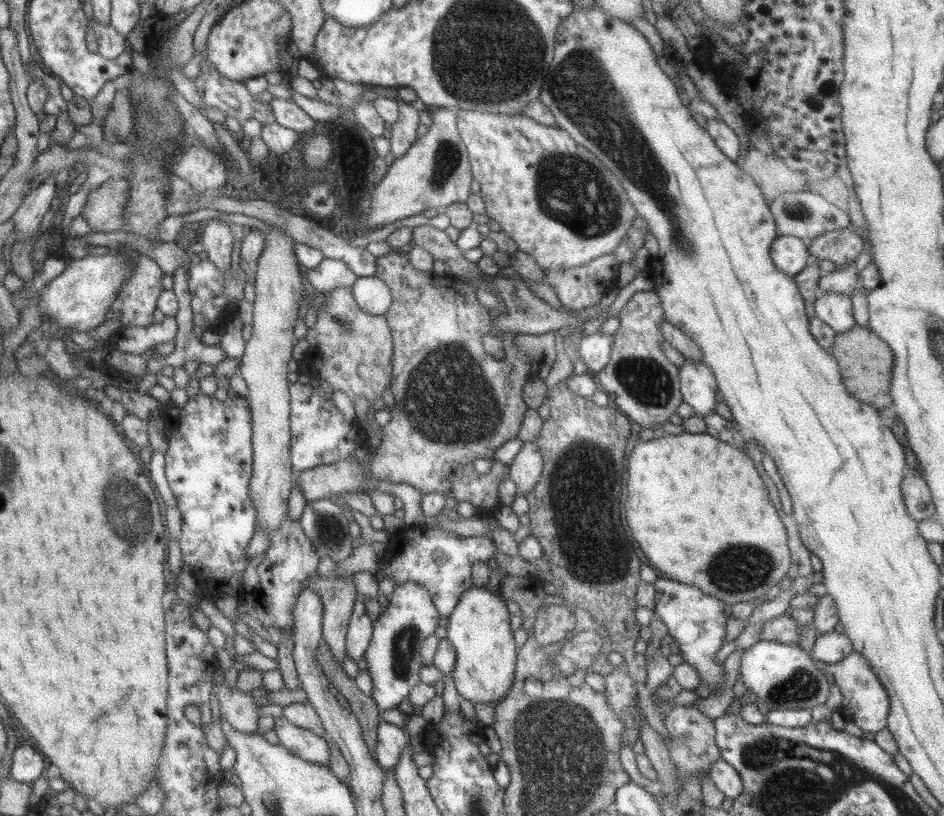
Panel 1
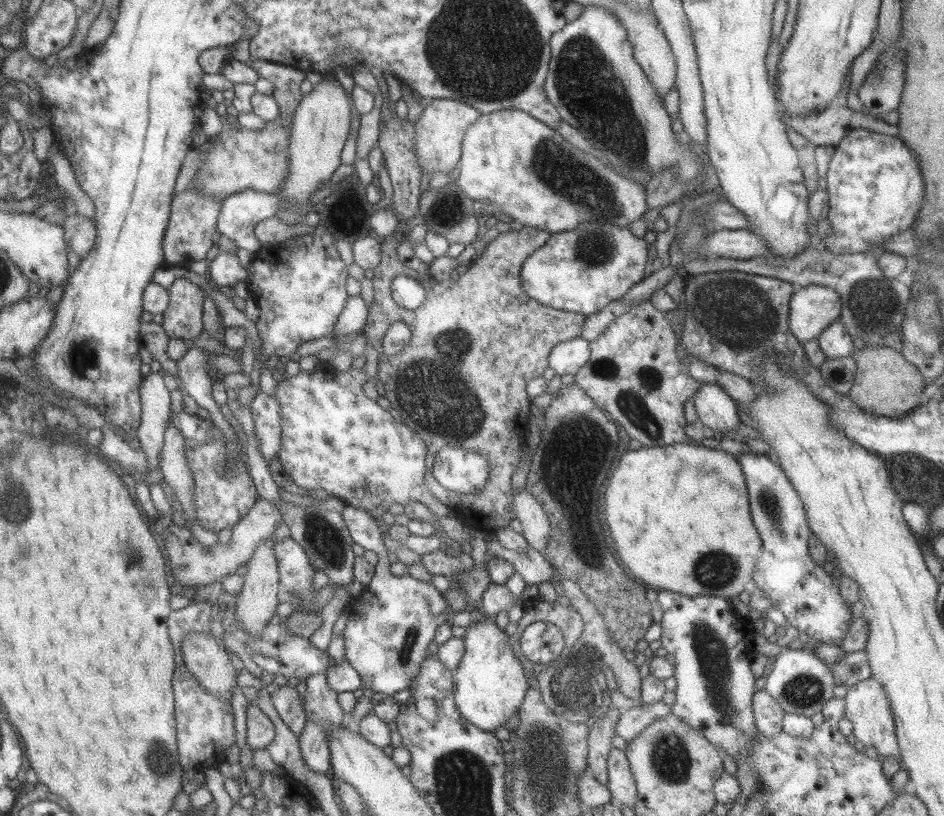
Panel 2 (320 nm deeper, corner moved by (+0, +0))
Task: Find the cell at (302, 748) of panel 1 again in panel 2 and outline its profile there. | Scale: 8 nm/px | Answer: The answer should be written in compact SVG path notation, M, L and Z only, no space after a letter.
M255 701L246 705L246 733L245 742L251 750L265 749L273 740L274 726L268 716L256 705Z

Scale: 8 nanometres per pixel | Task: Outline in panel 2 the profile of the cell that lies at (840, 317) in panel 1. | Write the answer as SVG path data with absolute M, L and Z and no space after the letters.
M836 318L819 336L816 342L826 358L852 356L855 349L852 337L846 334L840 318Z

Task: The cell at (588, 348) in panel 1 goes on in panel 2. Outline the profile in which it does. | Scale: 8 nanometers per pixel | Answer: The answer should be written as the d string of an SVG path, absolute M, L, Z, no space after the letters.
M579 336L567 342L557 343L547 355L547 366L557 376L574 374L585 364L590 354L588 341Z

